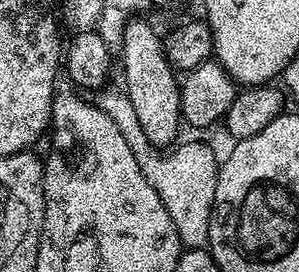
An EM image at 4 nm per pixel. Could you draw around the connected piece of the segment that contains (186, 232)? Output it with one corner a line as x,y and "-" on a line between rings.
109,83
96,94
96,97
97,108
103,111
103,115
107,115
107,119
115,123
115,127
119,127
119,135
127,139
127,147
131,147
135,163
139,163
139,171
143,171
147,183
155,187
163,207
167,207
167,215
171,215
171,223
175,223
175,231
182,246
185,249
206,248
209,243
209,224
213,214
219,168
219,157
213,154
212,147
204,145
201,141
182,140
176,147
162,151
151,143
151,139
147,139
147,134
143,132
143,126
139,124
139,118
135,115
135,107
125,94
124,88
117,86
116,89

